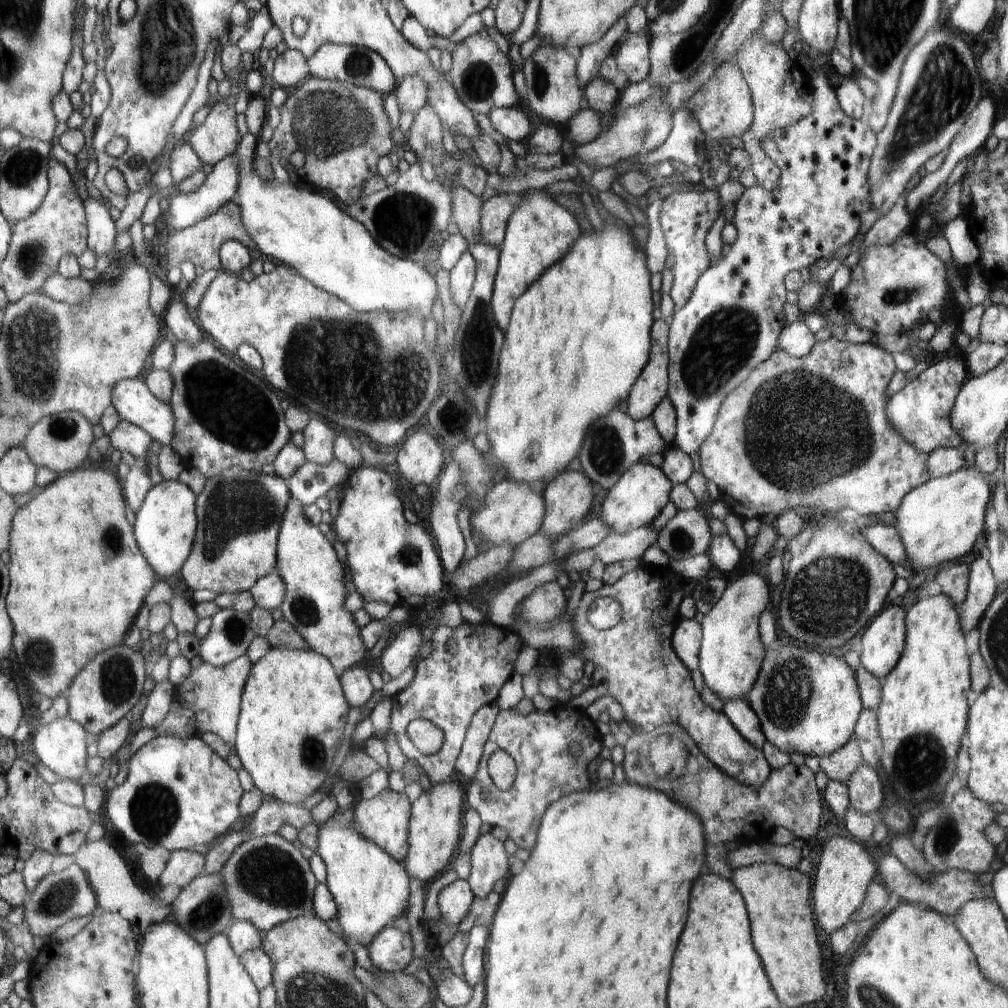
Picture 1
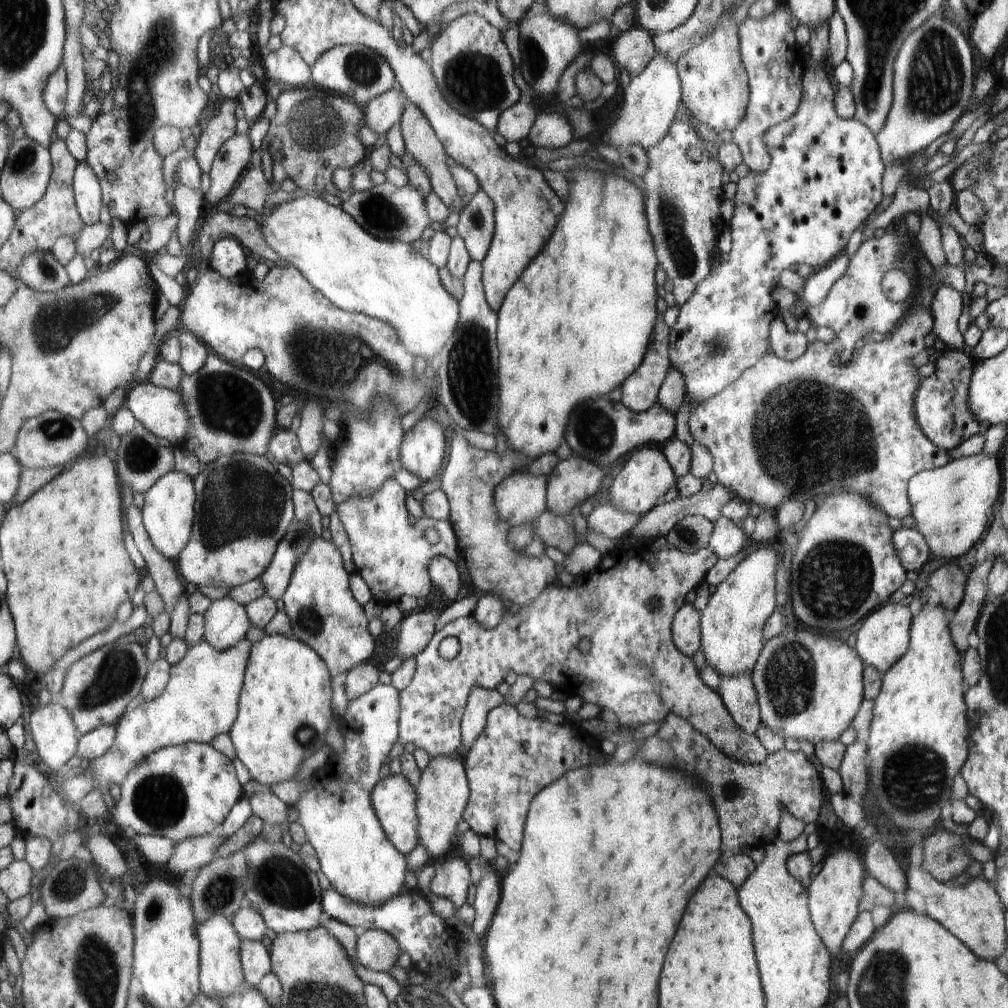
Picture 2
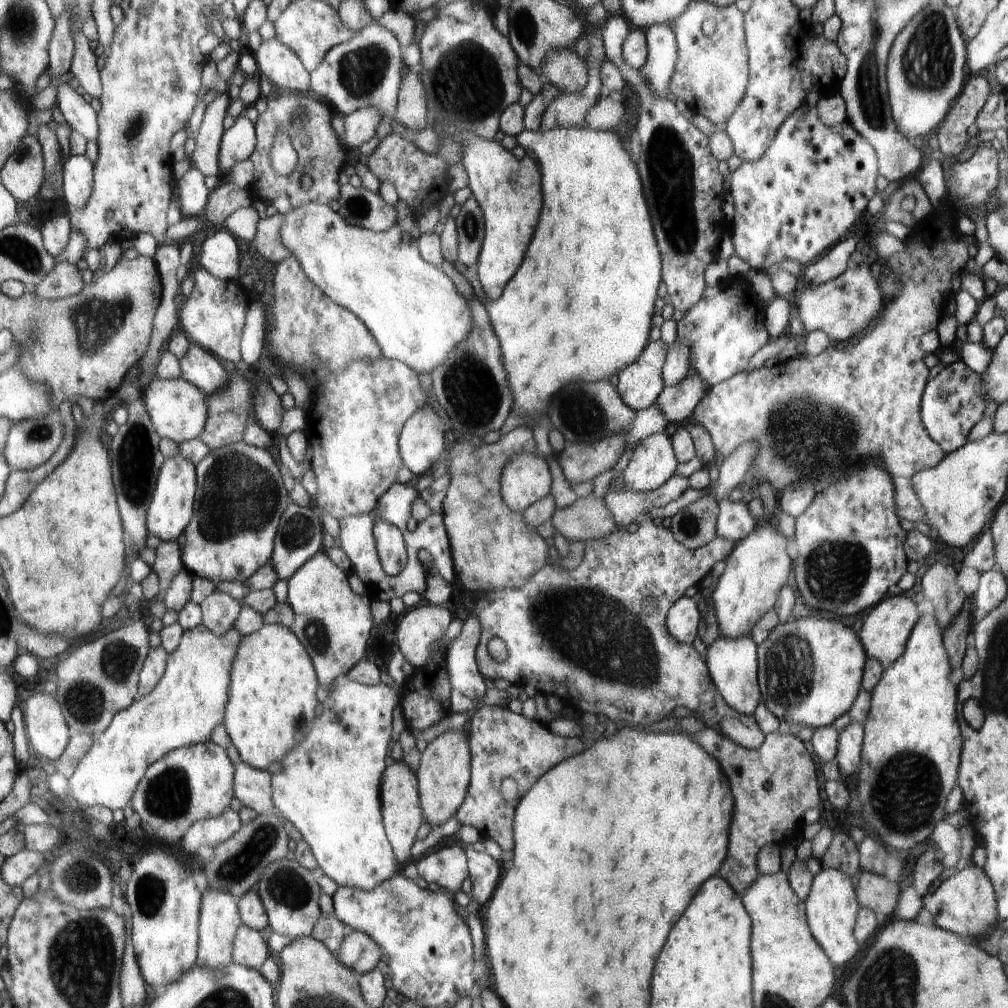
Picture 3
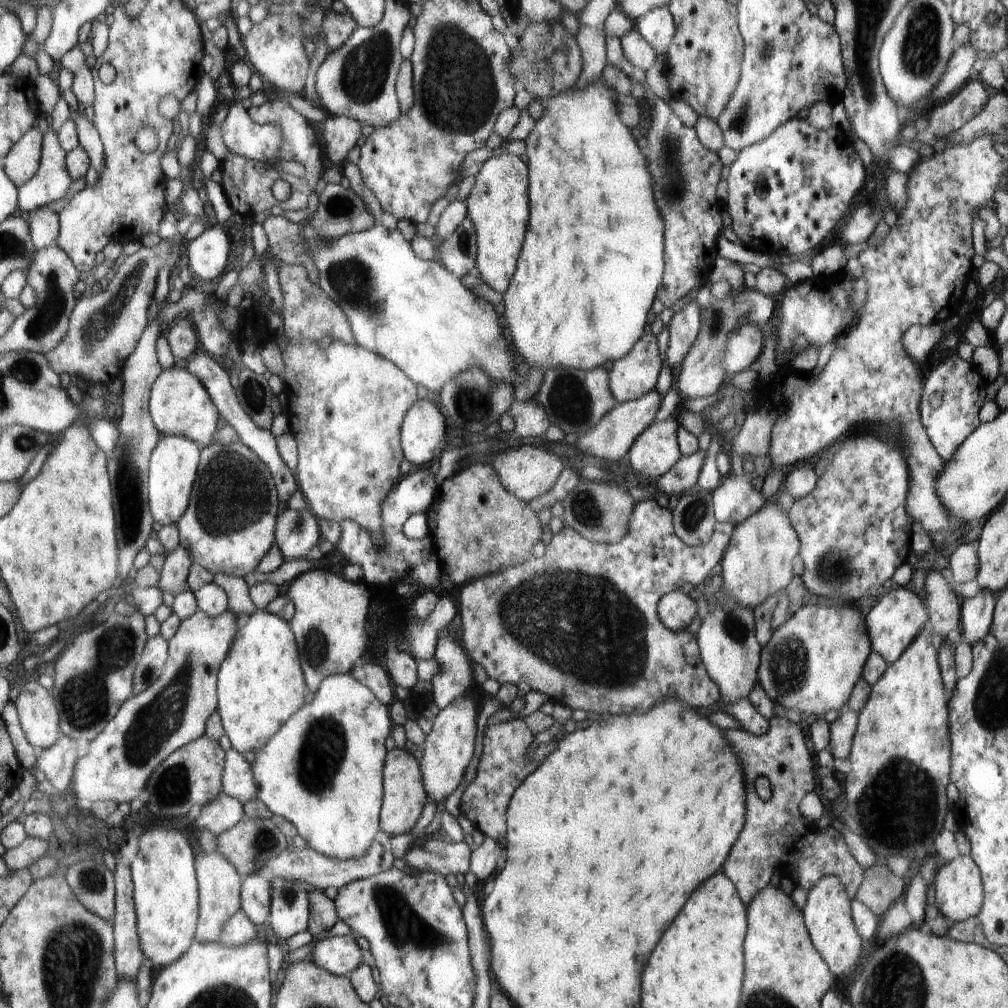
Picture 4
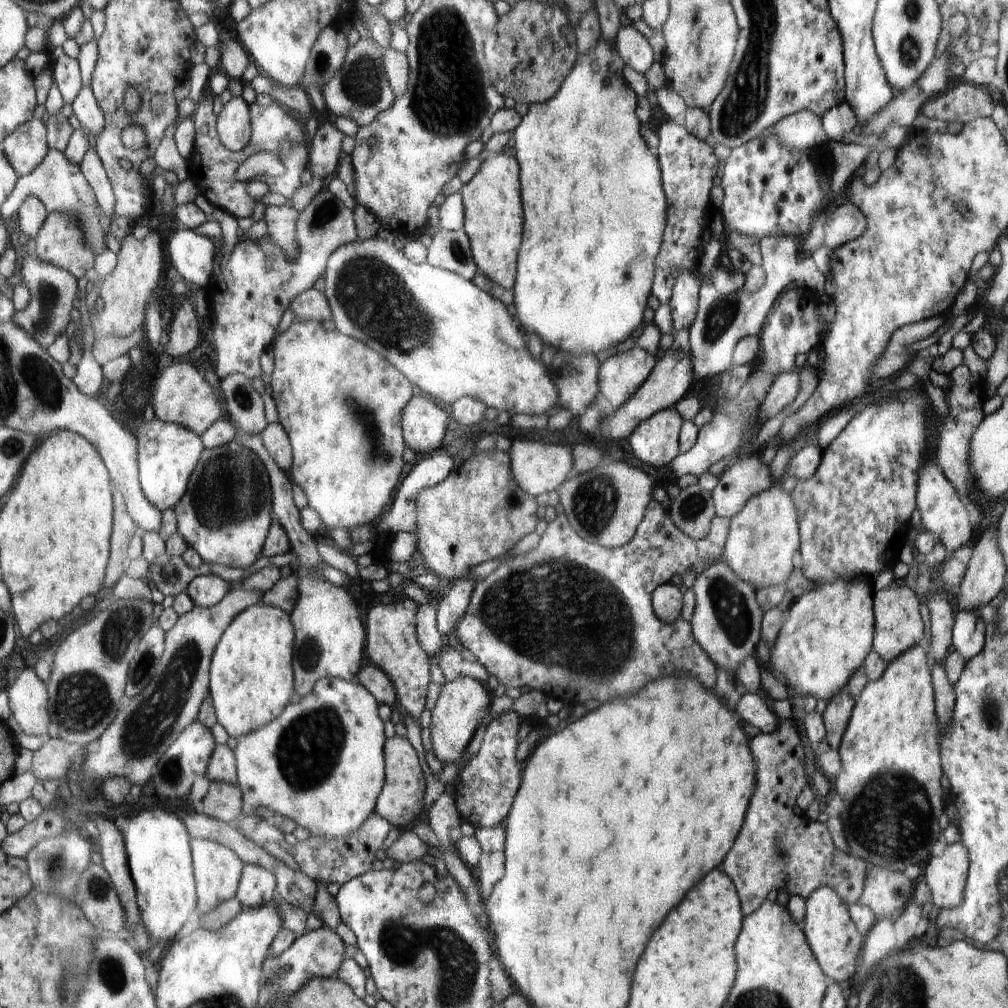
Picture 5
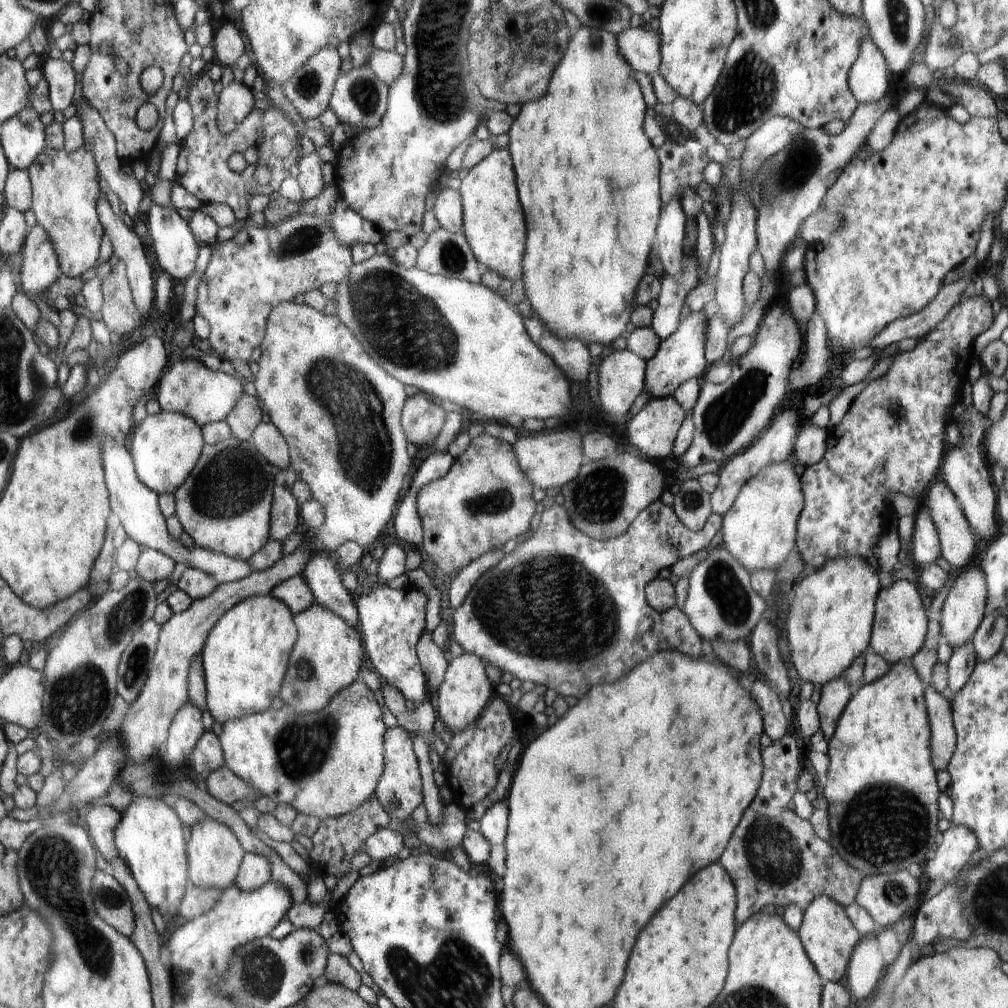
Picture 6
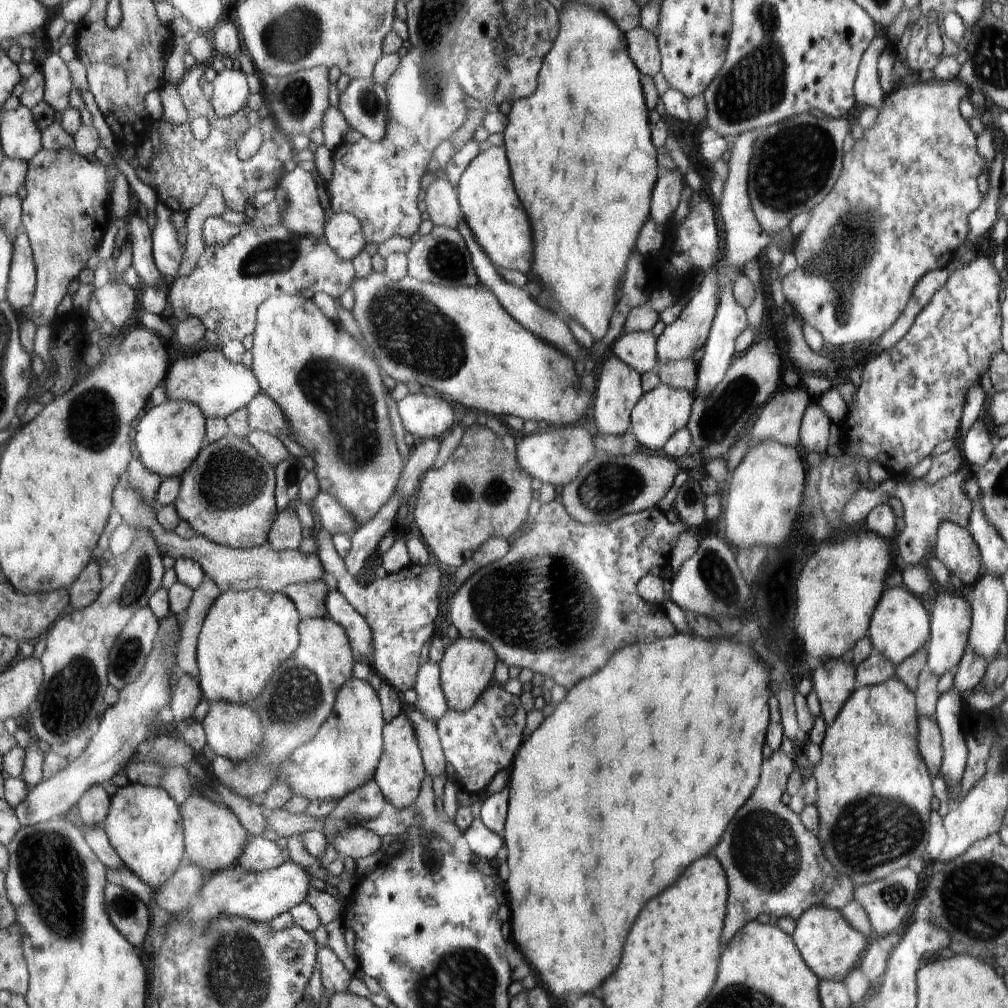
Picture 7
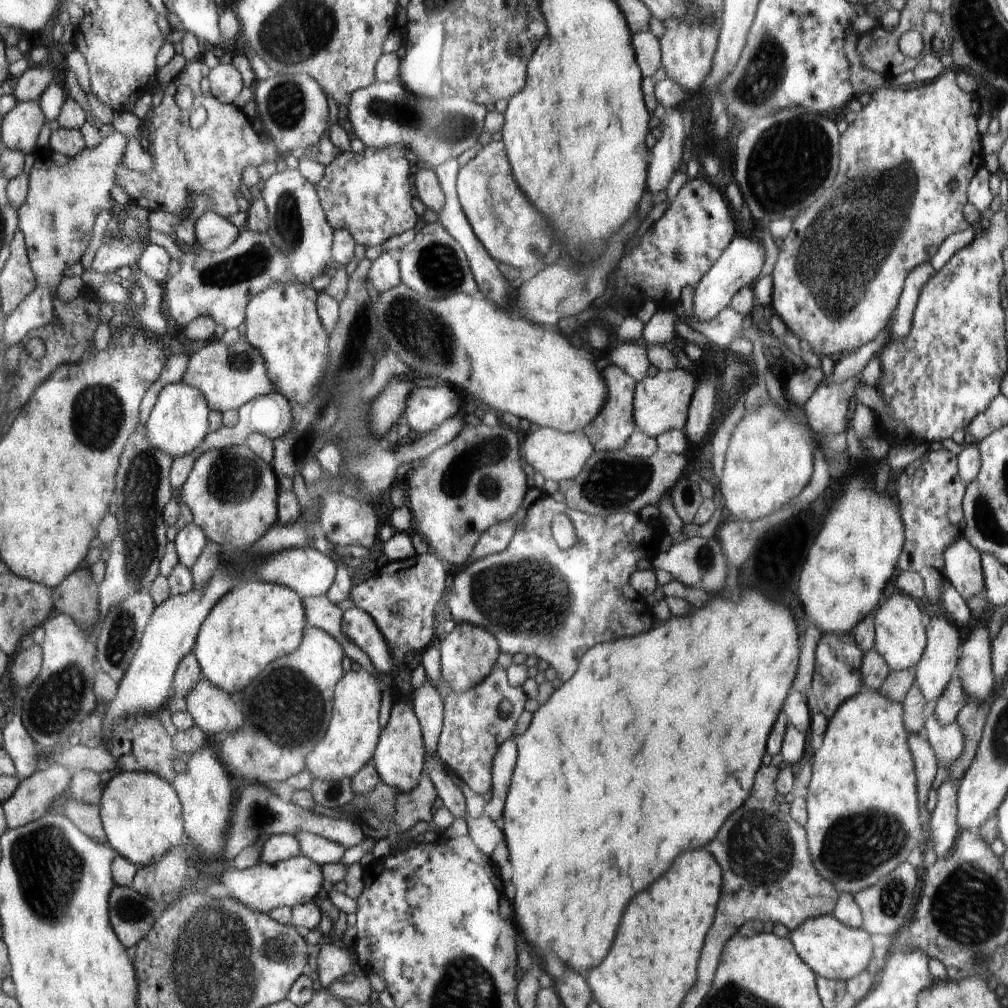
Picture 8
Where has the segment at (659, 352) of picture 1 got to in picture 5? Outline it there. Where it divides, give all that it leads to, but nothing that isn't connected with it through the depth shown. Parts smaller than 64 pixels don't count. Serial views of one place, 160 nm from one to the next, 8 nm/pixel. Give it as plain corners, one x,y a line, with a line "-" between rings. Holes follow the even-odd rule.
638,345
610,356
598,371
599,391
614,408
622,407
650,378
658,358

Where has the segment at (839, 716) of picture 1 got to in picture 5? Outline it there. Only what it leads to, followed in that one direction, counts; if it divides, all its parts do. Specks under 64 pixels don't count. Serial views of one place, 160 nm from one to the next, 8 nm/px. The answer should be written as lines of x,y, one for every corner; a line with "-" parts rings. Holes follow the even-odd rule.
836,580
834,584
820,586
814,592
802,596
792,608
788,620
782,625
776,640
771,646
770,660
773,676
784,685
794,688
808,697
817,700
830,700
850,682
851,676
866,662
872,651
872,638
875,638
875,614
872,614
870,586
864,580

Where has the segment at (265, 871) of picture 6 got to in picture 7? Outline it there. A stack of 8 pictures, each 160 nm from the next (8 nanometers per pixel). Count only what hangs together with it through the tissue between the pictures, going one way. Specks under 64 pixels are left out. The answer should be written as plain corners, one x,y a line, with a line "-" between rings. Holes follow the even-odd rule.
250,836
247,847
239,858
244,871
260,872
270,870
286,862
286,853
274,840

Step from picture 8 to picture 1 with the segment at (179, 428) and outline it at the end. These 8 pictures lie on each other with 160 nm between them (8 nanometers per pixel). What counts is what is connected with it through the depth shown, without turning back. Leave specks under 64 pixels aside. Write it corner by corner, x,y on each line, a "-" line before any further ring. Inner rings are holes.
162,480
144,497
142,506
135,512
135,533
138,548
161,579
172,578
190,556
196,534
196,496
190,487
180,481

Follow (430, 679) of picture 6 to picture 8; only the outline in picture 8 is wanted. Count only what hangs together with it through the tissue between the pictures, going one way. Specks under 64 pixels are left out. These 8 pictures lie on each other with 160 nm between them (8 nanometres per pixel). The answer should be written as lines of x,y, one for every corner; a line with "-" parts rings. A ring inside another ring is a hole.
428,680
413,692
412,704
423,725
424,744
429,754
437,752
442,736
442,697
437,688

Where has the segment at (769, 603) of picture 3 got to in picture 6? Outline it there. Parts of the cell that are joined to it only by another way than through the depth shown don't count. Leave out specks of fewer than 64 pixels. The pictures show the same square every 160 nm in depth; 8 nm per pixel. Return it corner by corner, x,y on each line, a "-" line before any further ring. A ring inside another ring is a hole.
790,464
764,467
739,490
734,504
723,517
722,547
748,572
778,570
796,542
796,522
802,512
800,480

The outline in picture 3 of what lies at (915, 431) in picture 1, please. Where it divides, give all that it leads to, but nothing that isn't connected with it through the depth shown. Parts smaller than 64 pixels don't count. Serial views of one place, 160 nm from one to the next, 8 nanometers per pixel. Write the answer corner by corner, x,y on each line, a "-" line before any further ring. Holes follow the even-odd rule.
961,358
946,365
940,373
928,381
923,396
923,425
943,451
954,452
963,447
972,430
978,425
986,410
986,388
984,380
974,372

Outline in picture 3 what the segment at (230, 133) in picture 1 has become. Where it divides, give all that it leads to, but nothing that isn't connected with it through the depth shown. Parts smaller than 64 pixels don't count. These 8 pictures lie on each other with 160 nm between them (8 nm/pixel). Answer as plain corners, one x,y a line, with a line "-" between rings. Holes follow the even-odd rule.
228,93
218,94
211,100
205,108
200,128
193,135
196,147
190,160
192,166
200,170
205,177
220,175
219,146
225,131
223,120
227,116
226,110
230,102

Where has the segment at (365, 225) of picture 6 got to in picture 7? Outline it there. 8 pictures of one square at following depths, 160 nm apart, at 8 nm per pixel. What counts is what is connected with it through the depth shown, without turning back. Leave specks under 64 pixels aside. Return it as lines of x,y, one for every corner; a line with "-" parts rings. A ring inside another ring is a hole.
345,212
329,214
323,228
326,242
346,260
356,258
366,246
362,223
356,215

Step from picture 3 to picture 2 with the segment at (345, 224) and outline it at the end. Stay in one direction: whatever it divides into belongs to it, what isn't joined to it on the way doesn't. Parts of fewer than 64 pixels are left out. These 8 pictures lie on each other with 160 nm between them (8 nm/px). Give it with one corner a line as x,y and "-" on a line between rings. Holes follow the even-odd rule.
307,194
302,197
294,198
289,202
284,202
279,205
274,206
272,209
263,208
259,211
262,219
261,227
263,230
264,238
269,244
269,247
274,250
274,252
281,258
288,262
288,265
294,265
316,288
319,289
321,293
332,304
335,304
338,308
344,309
345,311
352,311
357,313
362,313
391,324
398,333
399,339
402,340
402,344
408,348
408,352
412,352
416,358
424,356
424,358
430,358
434,354
439,354
441,347
443,347
458,324
458,302
442,288
440,284
440,278
438,278
438,270
436,270
436,265
430,264
428,258
424,252
415,252
412,246
402,242
402,241
387,241
382,240
378,237
373,237
371,233
368,233
350,214
346,214
344,209
340,208
338,205
336,208
330,206
326,202
326,198
322,196
316,196
314,194

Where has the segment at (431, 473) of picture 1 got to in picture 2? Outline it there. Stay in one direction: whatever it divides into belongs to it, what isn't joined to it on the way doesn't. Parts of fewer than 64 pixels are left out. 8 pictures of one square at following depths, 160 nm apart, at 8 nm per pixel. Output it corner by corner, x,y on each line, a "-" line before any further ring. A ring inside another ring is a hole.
422,418
403,436
400,460
404,470
415,474
423,482
440,472
446,456
442,428
430,418

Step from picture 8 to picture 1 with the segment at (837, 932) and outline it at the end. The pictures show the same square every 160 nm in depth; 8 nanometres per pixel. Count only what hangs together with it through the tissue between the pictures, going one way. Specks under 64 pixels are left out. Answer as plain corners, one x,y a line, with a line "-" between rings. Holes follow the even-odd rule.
850,838
828,840
820,858
812,890
816,920
827,934
831,936
834,931
844,928
851,921
851,916
862,906
864,894
867,894
866,888
873,882
874,876
876,876
876,866
870,854
858,842

